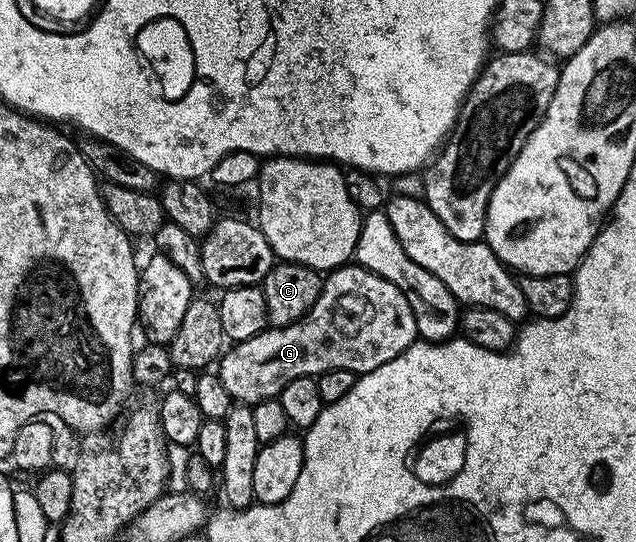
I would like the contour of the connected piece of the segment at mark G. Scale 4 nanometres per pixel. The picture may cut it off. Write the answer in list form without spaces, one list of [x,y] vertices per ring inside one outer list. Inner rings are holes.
[[[345,264],[333,269],[325,277],[320,298],[306,316],[286,327],[269,327],[229,347],[219,359],[218,375],[233,401],[253,406],[264,400],[277,399],[284,386],[294,378],[316,378],[334,369],[352,370],[356,376],[371,372],[398,357],[418,337],[416,318],[403,292],[394,283],[388,282],[383,276],[372,274],[359,264]]]

